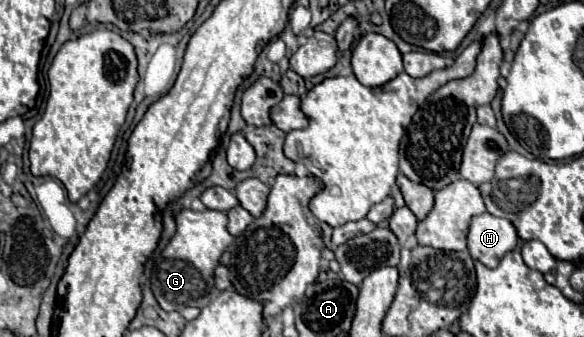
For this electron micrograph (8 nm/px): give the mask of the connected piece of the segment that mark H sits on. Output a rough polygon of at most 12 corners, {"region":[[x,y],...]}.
{"region":[[483,213],[471,219],[467,249],[497,267],[517,245],[515,227]]}

